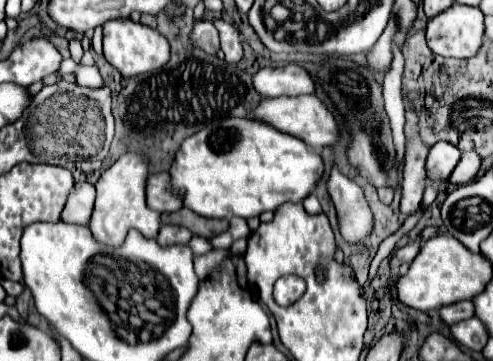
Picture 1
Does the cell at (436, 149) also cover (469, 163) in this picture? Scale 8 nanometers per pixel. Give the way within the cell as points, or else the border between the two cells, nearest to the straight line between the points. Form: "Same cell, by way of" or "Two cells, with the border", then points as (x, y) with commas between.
Two cells, with the border (446, 181), (448, 180), (448, 177), (451, 175), (451, 172), (453, 172), (453, 170), (455, 169), (457, 162), (459, 162), (461, 153)

